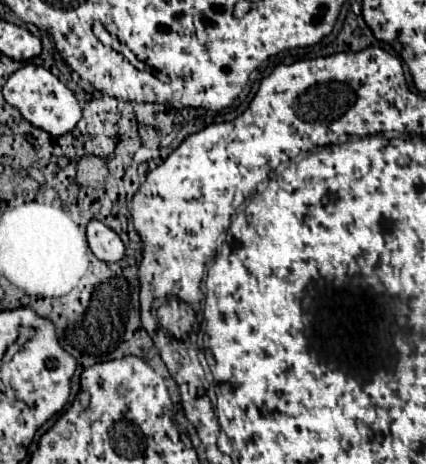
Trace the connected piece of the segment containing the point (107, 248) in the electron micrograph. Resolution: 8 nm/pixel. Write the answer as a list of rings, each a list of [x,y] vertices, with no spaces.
[[[91,220],[87,224],[87,240],[91,252],[103,262],[119,262],[125,254],[121,238],[99,220]]]

